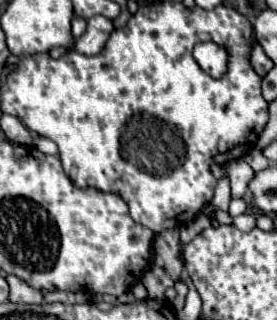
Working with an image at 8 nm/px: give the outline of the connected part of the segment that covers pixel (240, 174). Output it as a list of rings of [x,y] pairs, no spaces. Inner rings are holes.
[[[240,158],[240,160],[228,162],[226,172],[232,184],[232,198],[244,198],[244,194],[248,192],[248,182],[254,176],[254,170]]]

